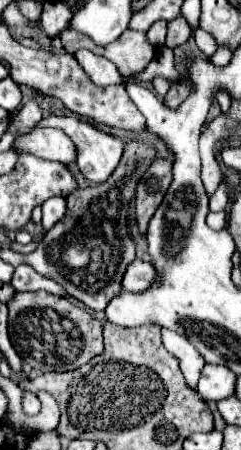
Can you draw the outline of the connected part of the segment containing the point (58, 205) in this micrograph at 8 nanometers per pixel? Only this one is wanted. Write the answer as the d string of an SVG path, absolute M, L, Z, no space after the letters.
M49 198L47 202L41 204L43 208L43 228L51 230L53 224L57 224L63 214L67 214L67 206L65 206L65 198Z

